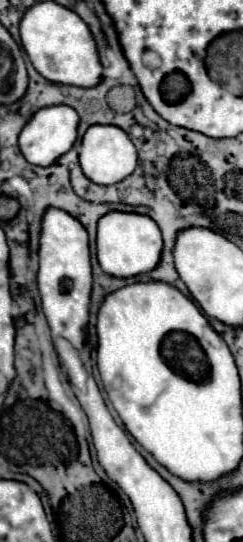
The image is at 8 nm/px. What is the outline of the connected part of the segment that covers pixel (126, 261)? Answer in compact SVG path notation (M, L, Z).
M109 212L97 226L97 258L105 274L115 278L133 278L157 268L161 260L163 240L159 226L143 214L133 212Z

